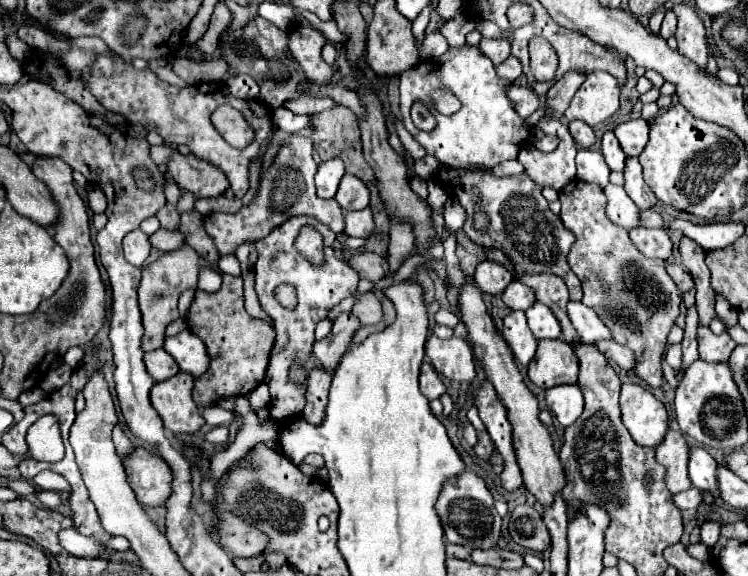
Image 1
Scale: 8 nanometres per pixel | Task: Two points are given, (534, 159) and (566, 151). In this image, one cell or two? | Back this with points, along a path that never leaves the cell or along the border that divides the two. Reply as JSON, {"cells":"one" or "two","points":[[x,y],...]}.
{"cells":"one","points":[[550,158]]}

